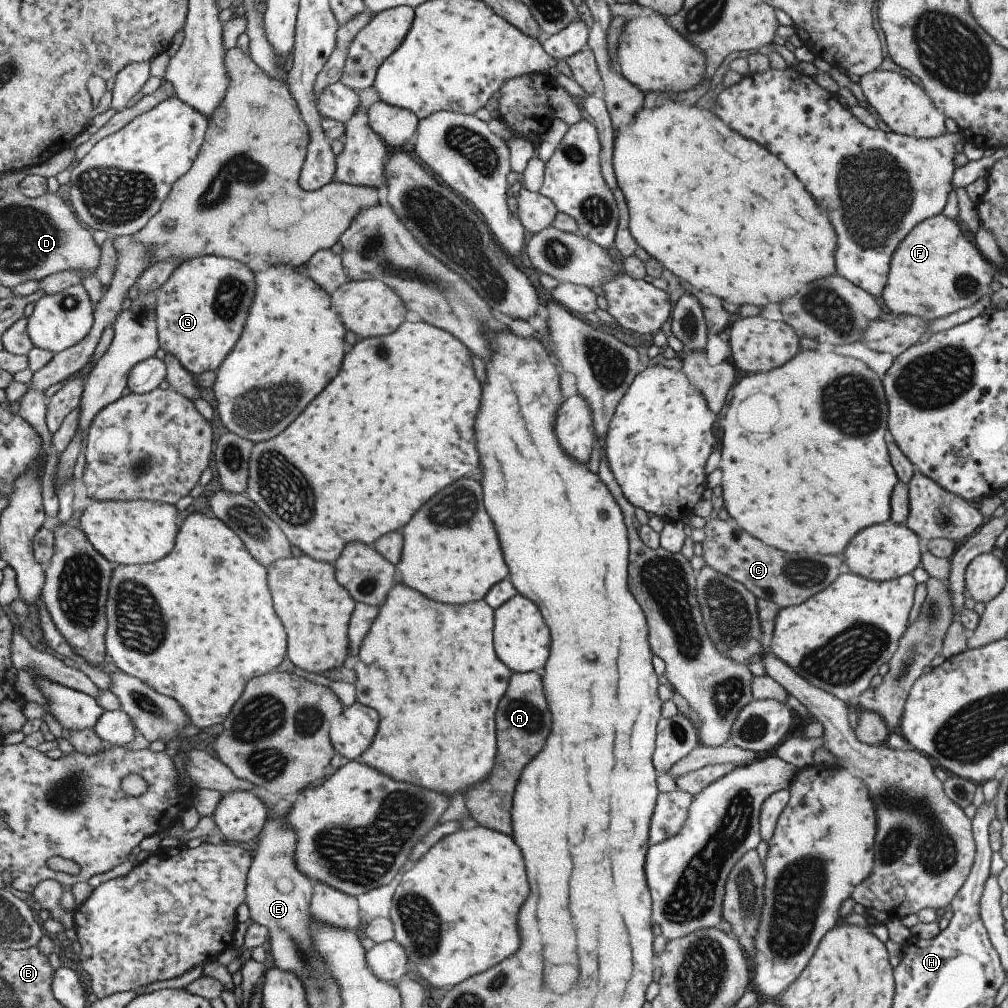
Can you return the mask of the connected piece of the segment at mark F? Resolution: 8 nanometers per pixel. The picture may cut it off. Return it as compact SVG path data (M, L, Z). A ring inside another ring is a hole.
M939 214L916 224L899 242L899 246L891 255L886 283L879 296L889 312L896 315L919 316L930 322L961 308L967 308L983 295L991 293L988 286L993 281L991 277L994 272L995 268L983 258L975 245L965 239L955 221Z

